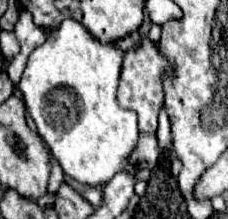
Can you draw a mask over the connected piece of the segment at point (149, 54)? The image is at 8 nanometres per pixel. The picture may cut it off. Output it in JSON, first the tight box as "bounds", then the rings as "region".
{"bounds":[118,39,170,133],"region":[[[142,39],[138,49],[126,51],[122,77],[120,77],[120,87],[118,87],[118,103],[122,107],[138,113],[140,133],[156,133],[158,111],[164,103],[164,91],[162,91],[160,77],[168,69],[170,69],[170,63],[166,63],[166,59],[162,59],[162,55],[158,55],[158,47],[154,47],[148,39]]]}

